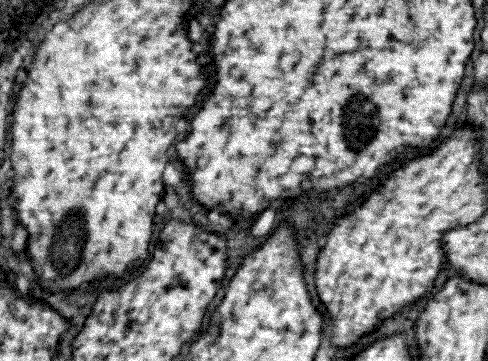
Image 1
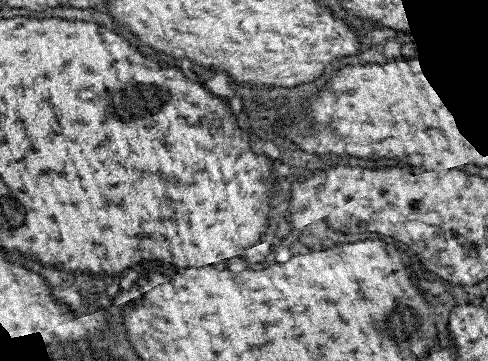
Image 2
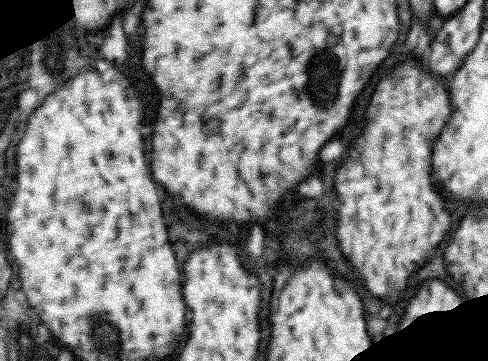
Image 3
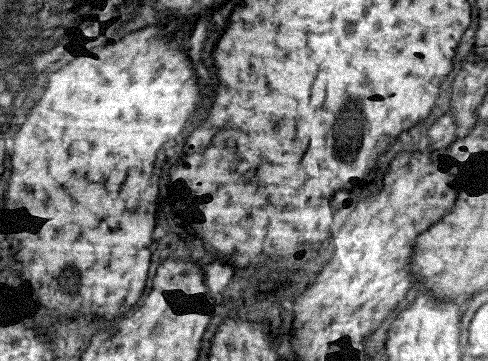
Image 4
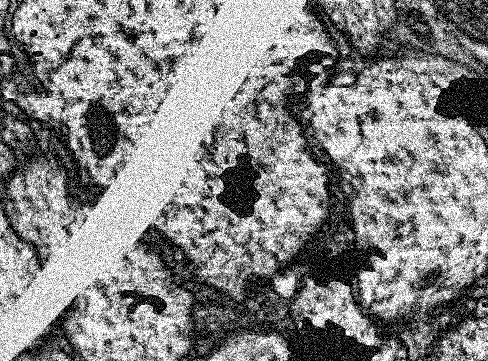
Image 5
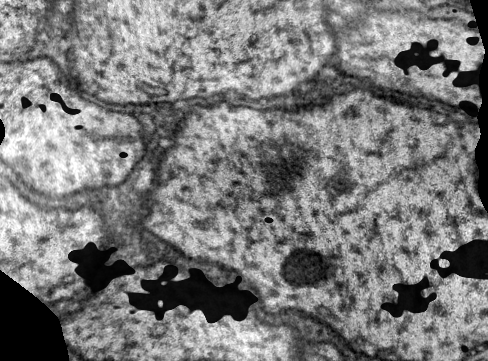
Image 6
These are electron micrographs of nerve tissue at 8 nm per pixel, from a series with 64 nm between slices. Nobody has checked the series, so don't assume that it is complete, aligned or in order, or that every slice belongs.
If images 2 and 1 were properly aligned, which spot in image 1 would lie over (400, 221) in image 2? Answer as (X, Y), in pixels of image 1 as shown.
(152, 290)

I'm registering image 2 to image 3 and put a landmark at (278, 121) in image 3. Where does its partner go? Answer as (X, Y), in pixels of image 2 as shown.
(190, 135)

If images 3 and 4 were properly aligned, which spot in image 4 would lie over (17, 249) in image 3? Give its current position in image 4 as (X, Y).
(18, 149)

